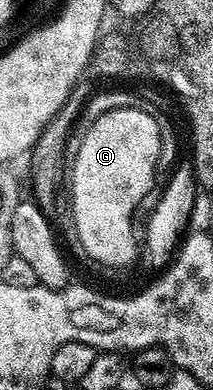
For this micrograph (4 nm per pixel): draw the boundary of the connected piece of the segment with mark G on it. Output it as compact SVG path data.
M114 109L97 118L84 134L80 152L68 176L68 208L74 218L78 244L98 264L106 268L126 268L140 256L140 244L134 241L134 207L145 201L145 194L156 184L157 159L161 136L158 117L142 109Z

